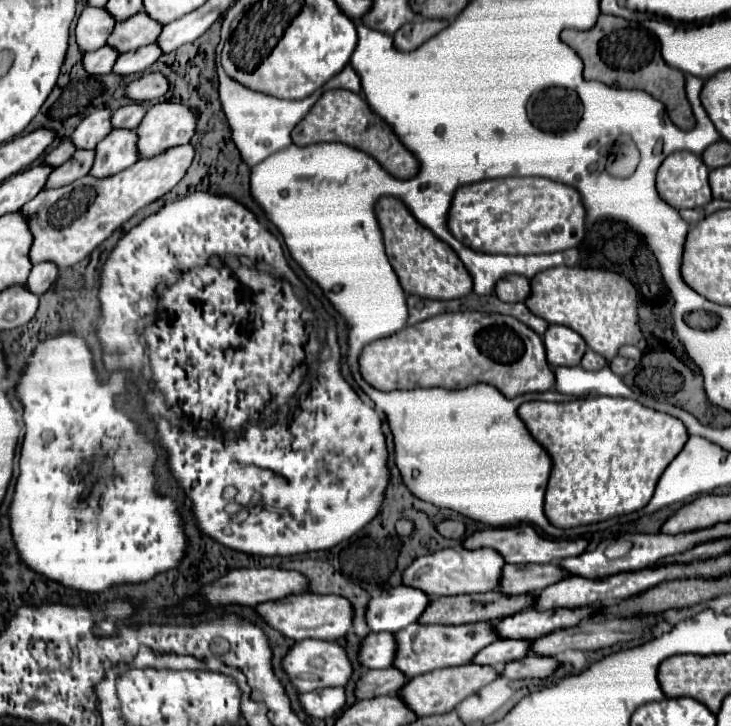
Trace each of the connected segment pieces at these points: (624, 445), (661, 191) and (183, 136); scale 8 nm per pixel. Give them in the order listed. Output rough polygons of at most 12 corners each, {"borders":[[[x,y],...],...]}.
{"borders":[[[634,399],[528,401],[560,529],[646,507],[688,441]],[[688,151],[656,173],[660,199],[674,209],[712,199],[708,167]],[[152,105],[136,129],[138,159],[188,143],[196,115]]]}

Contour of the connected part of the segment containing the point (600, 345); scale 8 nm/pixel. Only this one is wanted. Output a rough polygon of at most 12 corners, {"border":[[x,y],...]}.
{"border":[[554,267],[524,305],[612,359],[644,349],[638,291],[604,269]]}

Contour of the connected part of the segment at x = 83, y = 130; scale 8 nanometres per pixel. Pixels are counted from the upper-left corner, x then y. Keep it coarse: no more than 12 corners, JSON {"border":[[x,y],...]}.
{"border":[[96,109],[70,135],[76,149],[94,149],[110,129],[110,109]]}

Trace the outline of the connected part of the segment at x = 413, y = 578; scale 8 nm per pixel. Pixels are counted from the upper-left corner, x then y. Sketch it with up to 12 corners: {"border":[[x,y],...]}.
{"border":[[492,549],[416,557],[402,585],[430,599],[498,589],[504,559]]}

